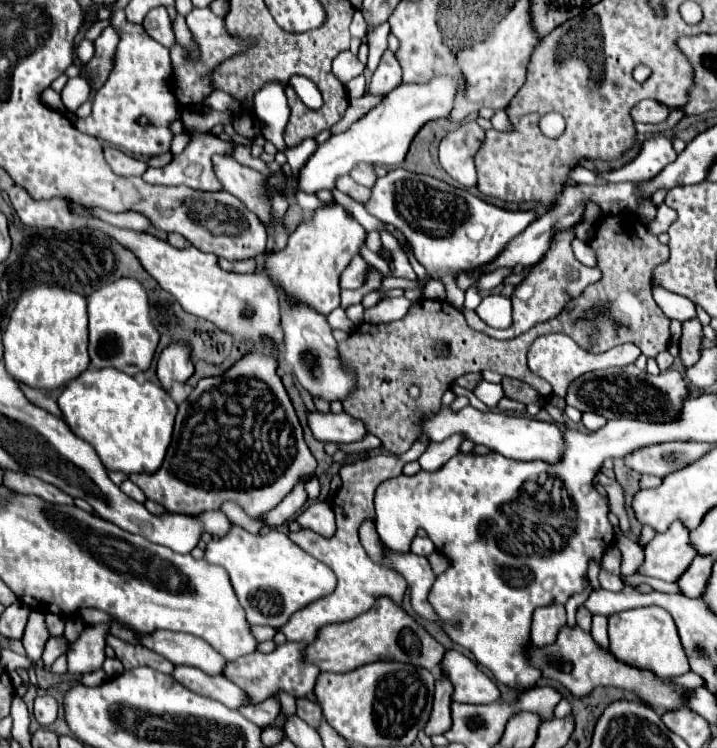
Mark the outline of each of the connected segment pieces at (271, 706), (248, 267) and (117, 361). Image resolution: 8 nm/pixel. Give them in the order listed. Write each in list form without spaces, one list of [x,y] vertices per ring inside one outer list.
[[[275,696],[266,699],[257,705],[237,709],[245,718],[261,728],[271,724],[281,710],[281,703]]]
[[[219,259],[219,265],[225,271],[235,271],[235,273],[253,273],[257,263],[255,259],[247,259],[247,261],[227,261],[227,259]]]
[[[123,277],[87,297],[89,303],[89,355],[97,369],[115,367],[127,375],[137,375],[151,367],[159,343],[159,331],[149,317],[147,291],[137,279]]]

